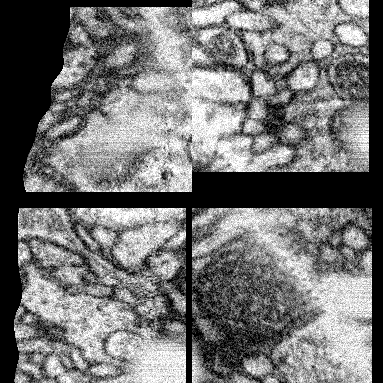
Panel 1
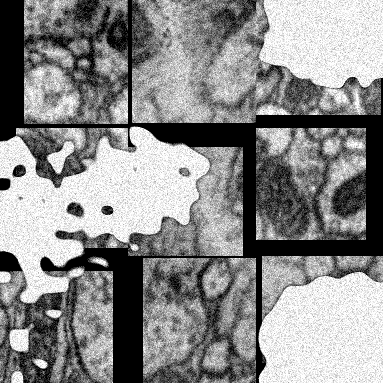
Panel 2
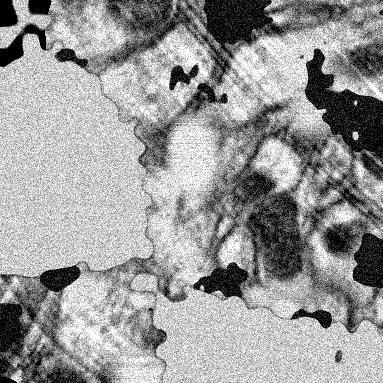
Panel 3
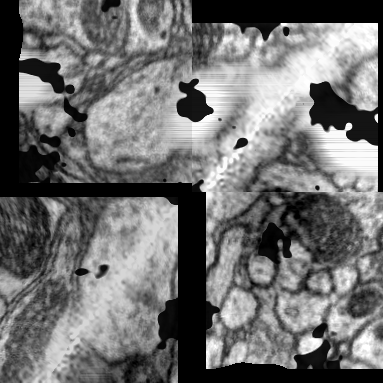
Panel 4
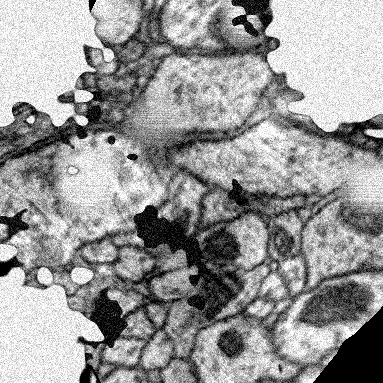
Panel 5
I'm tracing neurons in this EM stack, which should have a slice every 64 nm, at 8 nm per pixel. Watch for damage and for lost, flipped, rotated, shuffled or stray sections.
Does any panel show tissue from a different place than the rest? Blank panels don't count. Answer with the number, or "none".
1

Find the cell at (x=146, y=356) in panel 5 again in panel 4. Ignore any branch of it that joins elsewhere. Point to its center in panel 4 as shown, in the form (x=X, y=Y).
(x=345, y=278)

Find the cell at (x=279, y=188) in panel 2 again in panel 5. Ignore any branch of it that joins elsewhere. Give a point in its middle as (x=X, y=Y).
(x=223, y=293)

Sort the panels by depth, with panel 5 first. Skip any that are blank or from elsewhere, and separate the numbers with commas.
5, 3, 2, 4

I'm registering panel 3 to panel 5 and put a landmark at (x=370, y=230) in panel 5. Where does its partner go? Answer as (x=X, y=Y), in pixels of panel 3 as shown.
(x=380, y=72)

